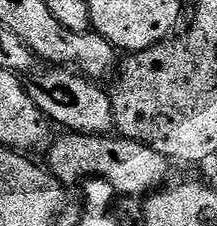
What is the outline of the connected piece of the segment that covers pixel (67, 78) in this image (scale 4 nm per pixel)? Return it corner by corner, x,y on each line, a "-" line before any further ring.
47,66
44,69
44,72
36,71
30,77
32,80
26,81
25,87
48,121
55,123
56,120
63,130
80,136
105,136
114,129
111,97
104,89
103,92
99,89
100,85
96,81
59,66

